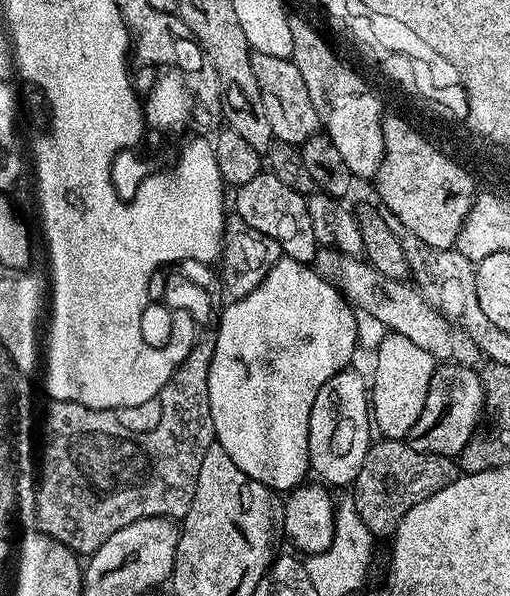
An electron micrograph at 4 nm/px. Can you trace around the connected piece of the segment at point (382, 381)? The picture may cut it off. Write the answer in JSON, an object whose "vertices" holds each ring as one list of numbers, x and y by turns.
{"vertices":[[388,333,375,351,373,380,369,384,370,409,374,427,384,439,402,440,408,437,411,428,422,413,427,390,437,361,429,351,415,345,409,338,397,333]]}

